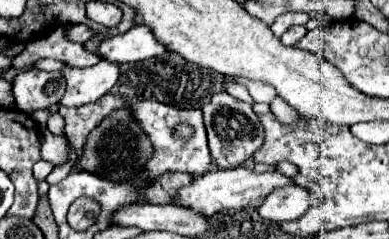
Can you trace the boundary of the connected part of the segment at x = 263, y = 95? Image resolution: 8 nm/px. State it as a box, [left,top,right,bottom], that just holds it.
[235,78,277,104]

